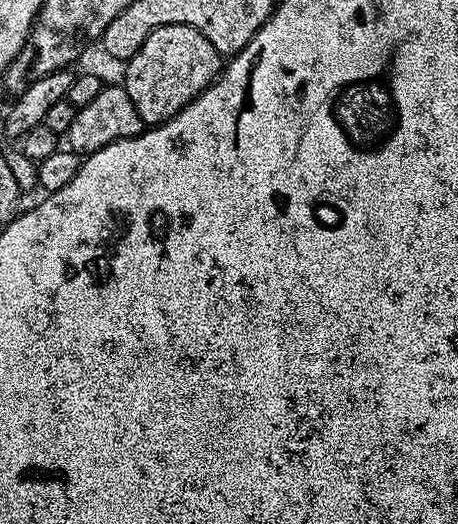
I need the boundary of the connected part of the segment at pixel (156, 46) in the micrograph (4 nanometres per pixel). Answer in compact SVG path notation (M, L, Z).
M162 26L142 42L142 50L127 61L123 87L145 125L164 123L207 90L222 71L222 54L194 26Z

